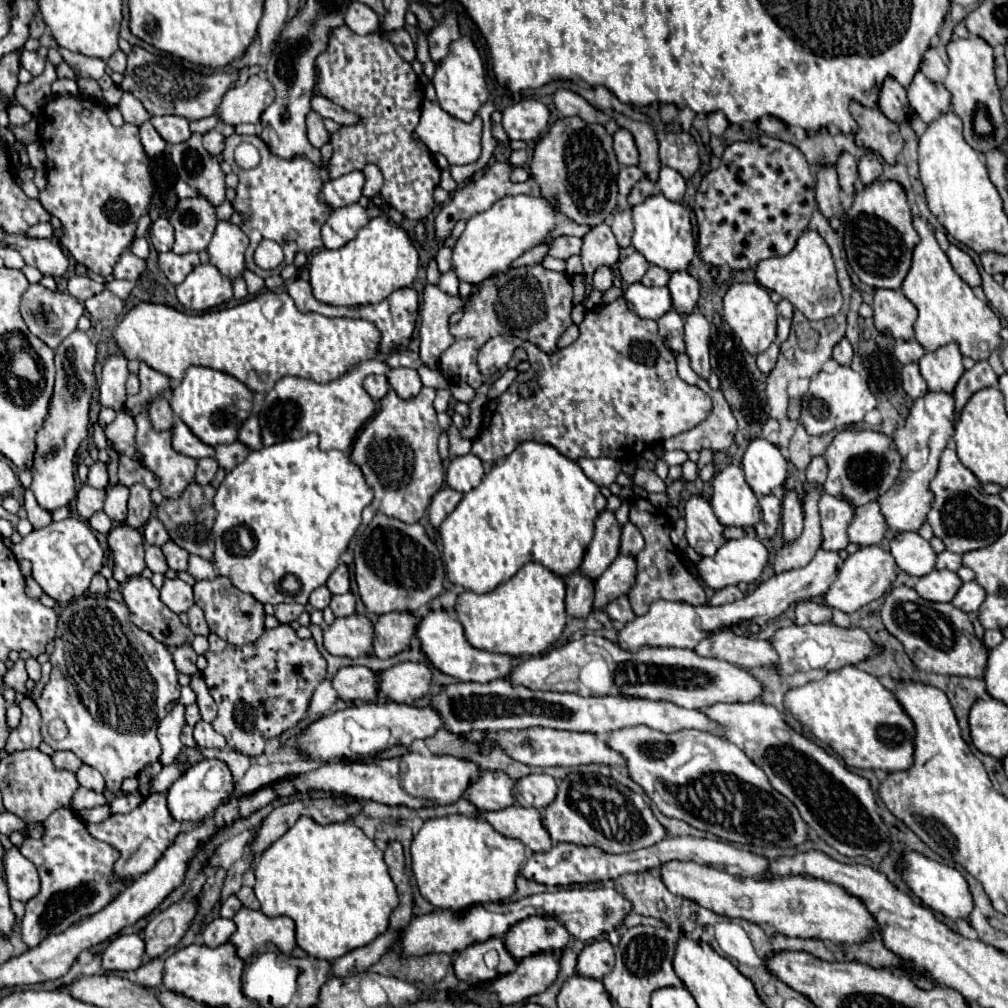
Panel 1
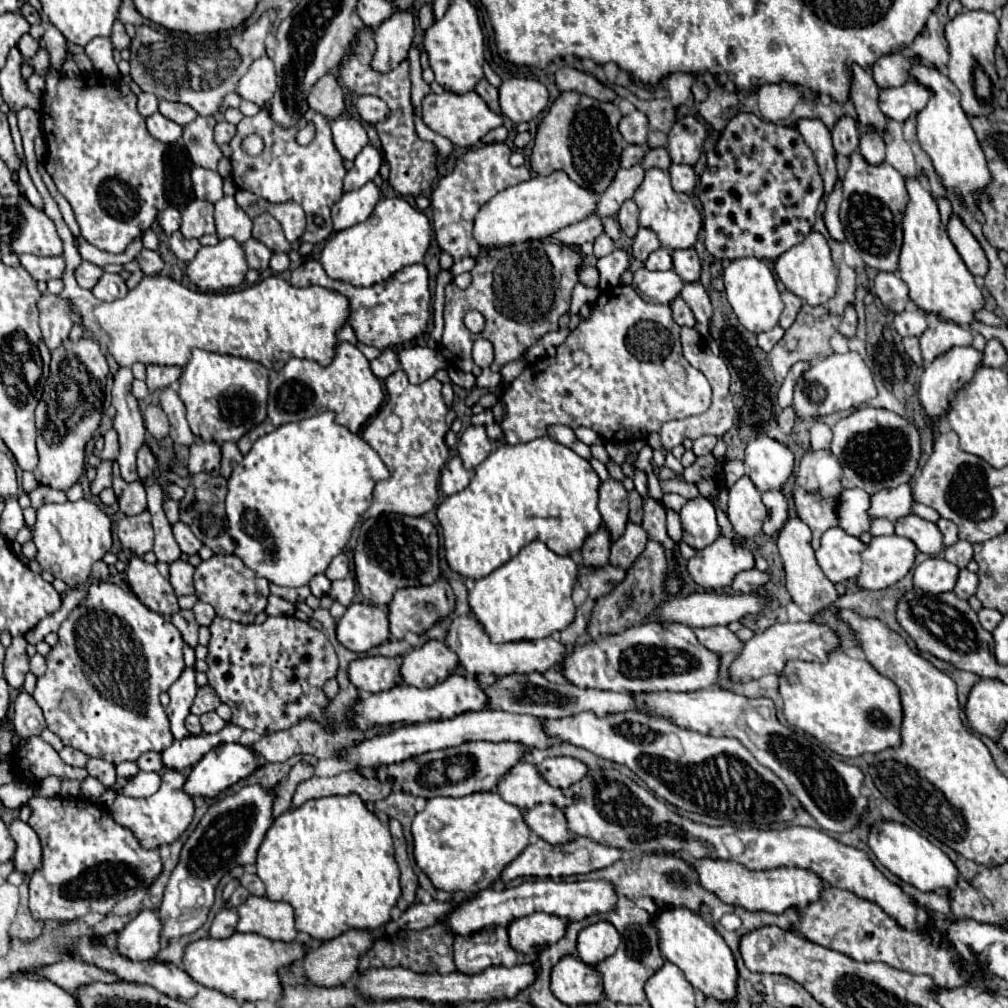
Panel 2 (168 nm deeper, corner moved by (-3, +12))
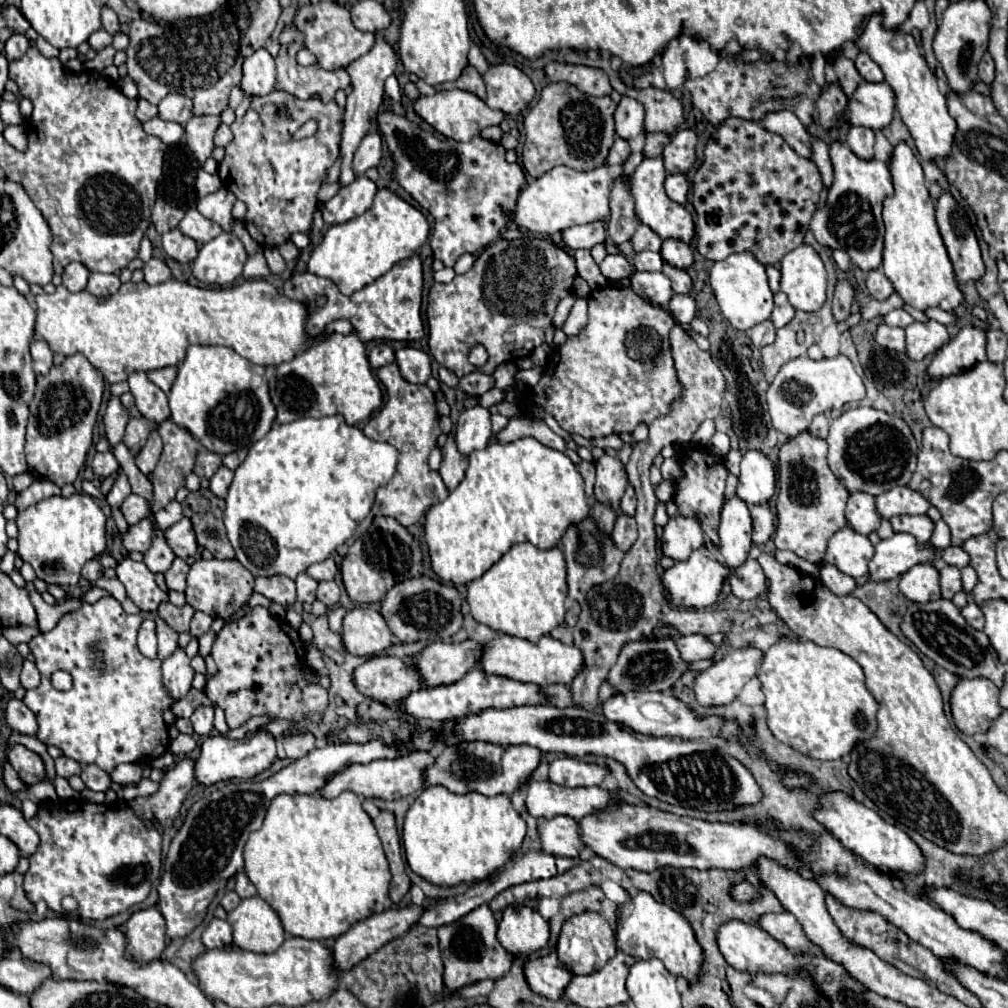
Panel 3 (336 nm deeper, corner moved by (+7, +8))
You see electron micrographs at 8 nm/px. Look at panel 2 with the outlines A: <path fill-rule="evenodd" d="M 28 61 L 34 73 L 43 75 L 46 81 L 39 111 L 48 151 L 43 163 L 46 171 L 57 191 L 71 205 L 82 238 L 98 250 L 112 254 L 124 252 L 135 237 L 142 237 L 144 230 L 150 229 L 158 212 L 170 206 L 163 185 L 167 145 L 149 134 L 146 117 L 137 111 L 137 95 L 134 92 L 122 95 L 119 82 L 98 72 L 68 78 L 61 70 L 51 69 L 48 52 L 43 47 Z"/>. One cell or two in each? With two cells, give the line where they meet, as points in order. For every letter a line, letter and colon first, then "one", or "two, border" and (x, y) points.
A: one

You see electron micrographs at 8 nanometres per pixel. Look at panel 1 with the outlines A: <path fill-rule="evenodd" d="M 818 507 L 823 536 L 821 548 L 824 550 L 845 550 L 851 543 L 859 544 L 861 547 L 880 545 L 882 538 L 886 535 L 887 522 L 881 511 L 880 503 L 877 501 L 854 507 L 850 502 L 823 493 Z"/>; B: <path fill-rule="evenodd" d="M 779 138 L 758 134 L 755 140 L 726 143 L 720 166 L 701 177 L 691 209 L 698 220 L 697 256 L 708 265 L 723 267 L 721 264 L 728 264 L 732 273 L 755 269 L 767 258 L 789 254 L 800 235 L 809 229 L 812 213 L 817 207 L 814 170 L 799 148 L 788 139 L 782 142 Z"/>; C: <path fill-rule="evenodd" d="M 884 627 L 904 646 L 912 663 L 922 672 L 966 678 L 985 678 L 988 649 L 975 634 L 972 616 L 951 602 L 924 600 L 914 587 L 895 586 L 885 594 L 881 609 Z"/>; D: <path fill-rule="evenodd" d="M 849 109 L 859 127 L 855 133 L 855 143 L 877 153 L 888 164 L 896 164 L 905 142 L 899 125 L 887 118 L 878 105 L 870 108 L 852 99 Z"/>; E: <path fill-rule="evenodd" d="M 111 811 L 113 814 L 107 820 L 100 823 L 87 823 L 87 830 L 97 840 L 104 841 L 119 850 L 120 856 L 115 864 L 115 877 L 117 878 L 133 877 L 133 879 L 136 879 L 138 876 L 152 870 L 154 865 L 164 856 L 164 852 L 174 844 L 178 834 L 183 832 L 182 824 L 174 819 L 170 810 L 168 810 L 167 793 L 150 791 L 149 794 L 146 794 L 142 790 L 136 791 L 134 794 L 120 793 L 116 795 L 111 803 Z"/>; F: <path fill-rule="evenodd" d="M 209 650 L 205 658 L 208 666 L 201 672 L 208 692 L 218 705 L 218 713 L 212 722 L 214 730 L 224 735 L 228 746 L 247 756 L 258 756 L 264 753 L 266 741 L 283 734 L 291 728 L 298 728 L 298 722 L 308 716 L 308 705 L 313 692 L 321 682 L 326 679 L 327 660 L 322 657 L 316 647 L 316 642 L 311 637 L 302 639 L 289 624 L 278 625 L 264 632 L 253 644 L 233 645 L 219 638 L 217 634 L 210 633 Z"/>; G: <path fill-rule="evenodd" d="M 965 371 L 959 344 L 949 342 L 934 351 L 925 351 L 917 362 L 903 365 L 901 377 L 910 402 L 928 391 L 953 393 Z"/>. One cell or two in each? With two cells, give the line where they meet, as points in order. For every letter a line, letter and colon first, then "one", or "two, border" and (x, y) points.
A: two, border (855, 507), (853, 518), (846, 530), (850, 543)
B: one
C: one
D: one
E: two, border (147, 794), (135, 808), (126, 813), (113, 813)
F: one
G: two, border (917, 363), (919, 374), (925, 381), (928, 390)

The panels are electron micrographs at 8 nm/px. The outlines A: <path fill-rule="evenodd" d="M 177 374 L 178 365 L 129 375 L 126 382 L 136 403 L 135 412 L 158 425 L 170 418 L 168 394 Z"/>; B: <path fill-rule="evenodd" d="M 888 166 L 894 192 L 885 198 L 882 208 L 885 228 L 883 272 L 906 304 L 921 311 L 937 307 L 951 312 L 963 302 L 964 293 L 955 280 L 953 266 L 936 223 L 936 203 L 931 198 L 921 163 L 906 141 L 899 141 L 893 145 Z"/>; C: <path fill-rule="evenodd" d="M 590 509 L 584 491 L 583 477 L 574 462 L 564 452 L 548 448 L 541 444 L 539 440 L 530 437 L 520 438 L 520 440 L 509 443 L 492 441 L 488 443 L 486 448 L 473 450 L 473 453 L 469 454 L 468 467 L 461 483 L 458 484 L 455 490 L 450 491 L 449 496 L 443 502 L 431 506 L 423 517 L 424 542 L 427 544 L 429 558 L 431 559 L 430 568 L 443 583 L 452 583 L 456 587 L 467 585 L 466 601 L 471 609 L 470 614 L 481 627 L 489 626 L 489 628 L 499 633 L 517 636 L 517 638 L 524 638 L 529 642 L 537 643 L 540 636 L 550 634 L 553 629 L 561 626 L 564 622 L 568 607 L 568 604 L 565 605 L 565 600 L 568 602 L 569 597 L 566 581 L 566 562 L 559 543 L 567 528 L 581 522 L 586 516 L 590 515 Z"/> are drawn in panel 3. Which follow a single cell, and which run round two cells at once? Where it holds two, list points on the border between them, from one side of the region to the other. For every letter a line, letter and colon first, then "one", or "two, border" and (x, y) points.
A: two, border (147, 373), (148, 379), (167, 395)
B: one
C: two, border (558, 545), (541, 549), (529, 541), (515, 543), (479, 577), (473, 579), (467, 585)

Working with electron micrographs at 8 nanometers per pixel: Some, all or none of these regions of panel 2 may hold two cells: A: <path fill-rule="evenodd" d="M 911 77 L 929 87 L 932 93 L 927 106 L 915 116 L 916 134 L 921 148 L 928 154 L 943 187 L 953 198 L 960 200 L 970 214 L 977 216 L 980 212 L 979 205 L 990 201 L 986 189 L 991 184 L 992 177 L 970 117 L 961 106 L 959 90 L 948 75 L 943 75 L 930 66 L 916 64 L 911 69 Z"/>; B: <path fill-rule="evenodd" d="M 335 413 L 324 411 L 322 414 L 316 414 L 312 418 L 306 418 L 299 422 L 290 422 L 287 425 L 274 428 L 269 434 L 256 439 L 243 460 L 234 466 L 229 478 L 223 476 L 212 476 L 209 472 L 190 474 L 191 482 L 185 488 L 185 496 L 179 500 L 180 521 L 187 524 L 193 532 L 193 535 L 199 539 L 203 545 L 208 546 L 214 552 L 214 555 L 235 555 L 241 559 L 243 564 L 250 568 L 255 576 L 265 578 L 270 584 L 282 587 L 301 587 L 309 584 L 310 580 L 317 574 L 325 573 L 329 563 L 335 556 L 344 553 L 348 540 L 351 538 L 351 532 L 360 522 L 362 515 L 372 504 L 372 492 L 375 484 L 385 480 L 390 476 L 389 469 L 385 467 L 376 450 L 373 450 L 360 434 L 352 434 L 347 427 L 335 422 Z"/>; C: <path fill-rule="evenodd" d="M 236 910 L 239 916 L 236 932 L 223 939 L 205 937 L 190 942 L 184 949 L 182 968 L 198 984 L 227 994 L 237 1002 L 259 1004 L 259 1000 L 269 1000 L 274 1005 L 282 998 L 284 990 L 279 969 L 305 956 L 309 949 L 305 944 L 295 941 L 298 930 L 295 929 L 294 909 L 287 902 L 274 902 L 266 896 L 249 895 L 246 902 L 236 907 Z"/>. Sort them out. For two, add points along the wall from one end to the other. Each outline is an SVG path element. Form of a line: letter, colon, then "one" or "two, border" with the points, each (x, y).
A: one
B: two, border (227, 479), (224, 506), (227, 533), (233, 542), (233, 553)
C: two, border (236, 931), (259, 933), (268, 939), (286, 942), (294, 941)

